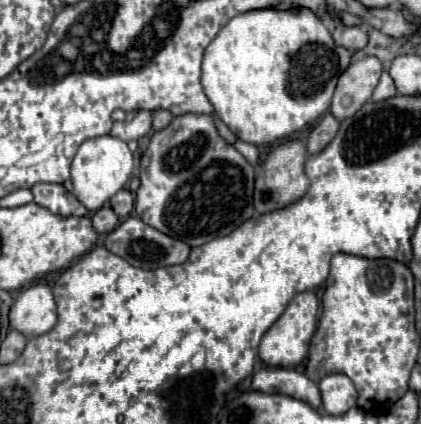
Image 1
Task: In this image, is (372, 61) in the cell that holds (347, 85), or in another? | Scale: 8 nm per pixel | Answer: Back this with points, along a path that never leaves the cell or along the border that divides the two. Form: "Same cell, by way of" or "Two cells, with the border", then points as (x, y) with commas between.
Same cell, by way of (362, 76)

